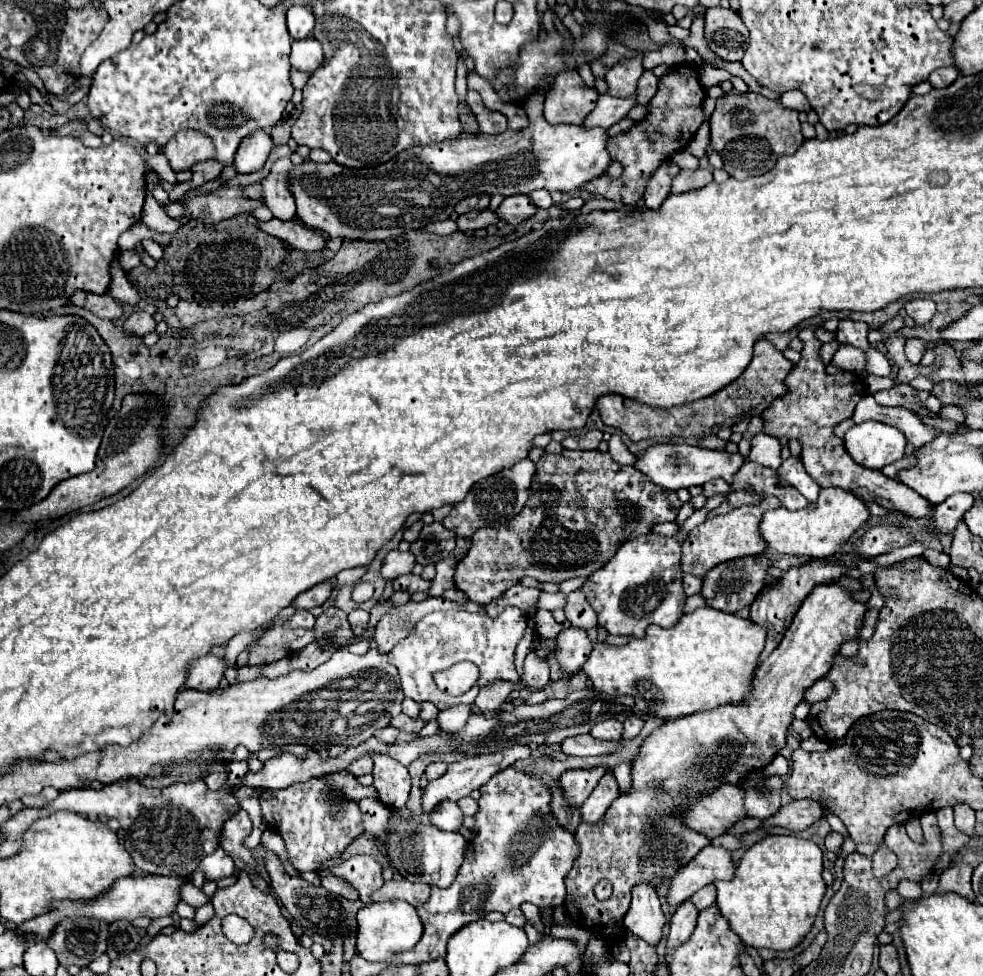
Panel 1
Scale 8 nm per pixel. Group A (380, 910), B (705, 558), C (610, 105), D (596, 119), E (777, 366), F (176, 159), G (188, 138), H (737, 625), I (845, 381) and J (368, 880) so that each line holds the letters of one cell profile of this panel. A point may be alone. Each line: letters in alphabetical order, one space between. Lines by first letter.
A
B
C D
E
F G
H
I
J

